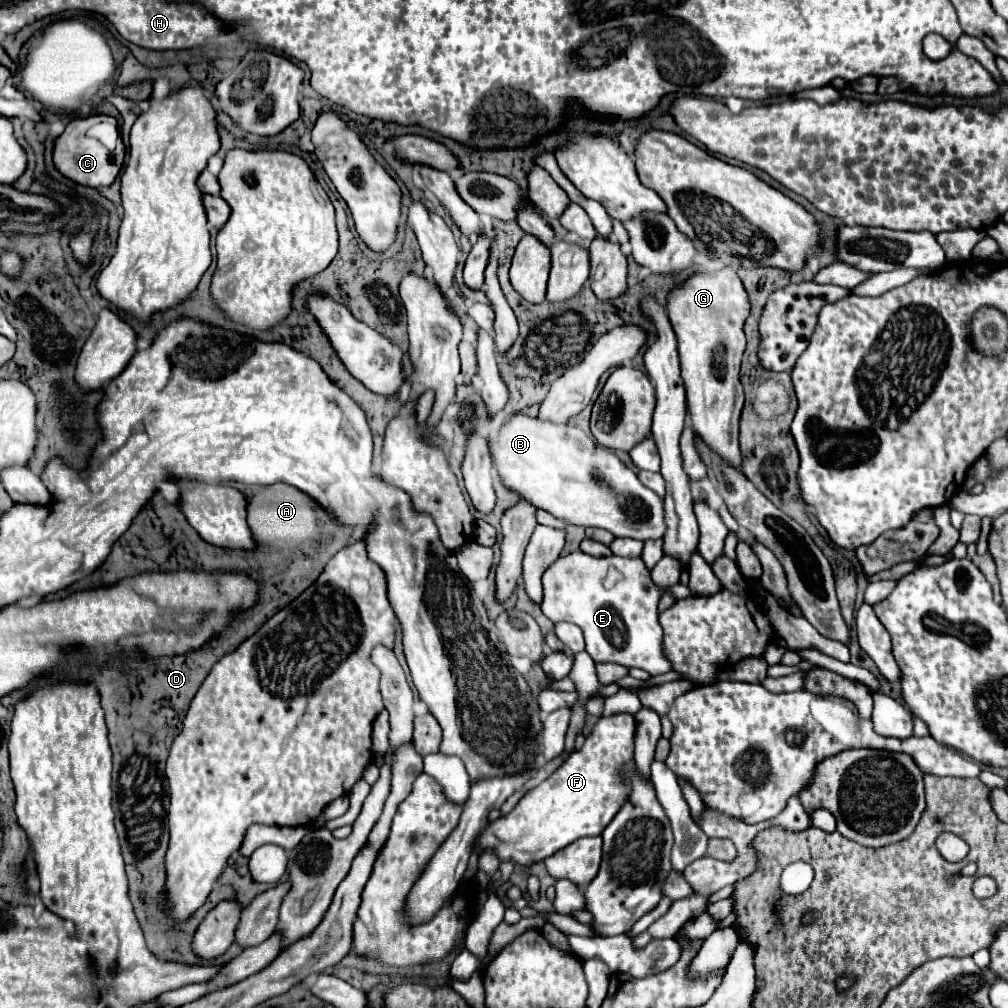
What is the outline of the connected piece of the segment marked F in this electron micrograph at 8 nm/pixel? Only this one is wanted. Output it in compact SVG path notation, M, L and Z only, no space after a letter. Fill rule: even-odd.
M632 714L602 716L584 748L574 752L540 786L528 790L508 816L490 822L474 848L478 852L492 848L500 860L532 866L578 838L600 836L632 792L624 766L634 760L634 736L636 720Z

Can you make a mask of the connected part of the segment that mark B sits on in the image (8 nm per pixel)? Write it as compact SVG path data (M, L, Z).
M516 414L510 422L506 422L500 428L496 448L492 450L492 454L504 486L518 492L518 496L524 496L524 500L536 504L538 508L548 510L550 514L566 520L568 524L606 528L614 536L636 540L658 540L666 534L664 500L656 492L646 488L638 480L638 476L614 454L614 450L596 444L592 436L588 436L572 424L556 426L540 422L538 418Z

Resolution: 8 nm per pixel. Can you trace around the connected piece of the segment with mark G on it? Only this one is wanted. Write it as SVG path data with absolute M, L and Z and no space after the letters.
M724 268L718 274L696 274L686 280L680 288L674 288L668 294L668 318L676 332L678 352L680 352L680 368L682 380L686 386L686 402L688 412L692 414L692 428L700 436L700 440L716 452L728 466L742 472L742 452L740 452L740 414L744 406L744 392L740 384L740 358L746 346L744 338L744 320L750 312L748 294L732 268Z

